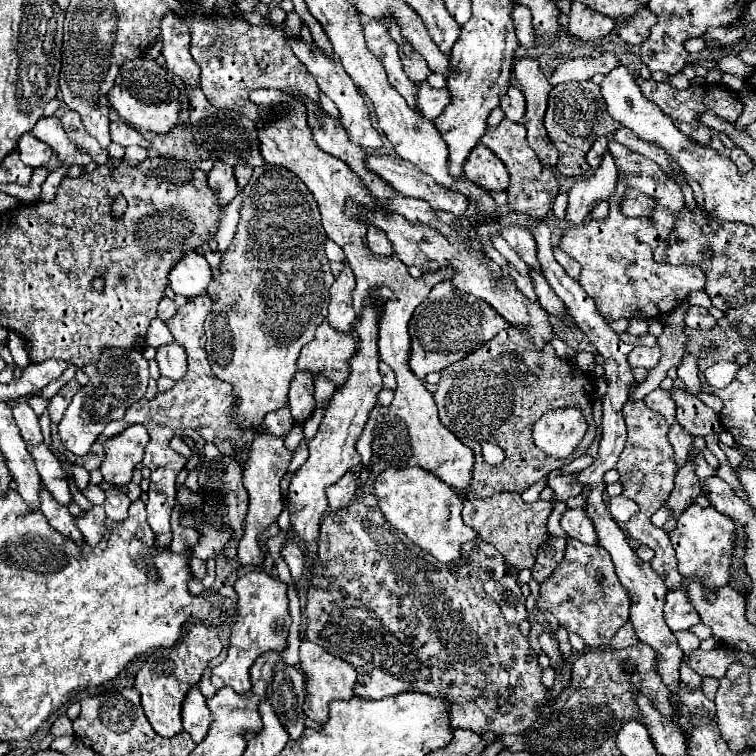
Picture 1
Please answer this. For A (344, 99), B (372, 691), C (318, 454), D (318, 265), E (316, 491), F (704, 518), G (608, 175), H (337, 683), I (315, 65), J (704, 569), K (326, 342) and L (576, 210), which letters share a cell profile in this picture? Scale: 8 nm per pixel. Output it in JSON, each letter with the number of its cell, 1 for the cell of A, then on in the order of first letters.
{"A":1,"B":2,"C":3,"D":4,"E":3,"F":5,"G":6,"H":7,"I":1,"J":5,"K":8,"L":6}

